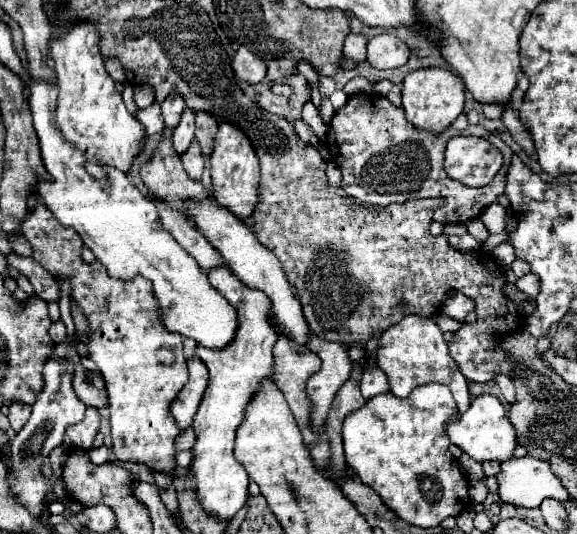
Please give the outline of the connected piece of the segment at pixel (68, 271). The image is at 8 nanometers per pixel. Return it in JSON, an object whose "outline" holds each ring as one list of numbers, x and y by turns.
{"outline":[[28,194,28,214,22,220,22,234,32,246,32,258,42,264,56,280,58,284,68,282,70,284,70,296,74,304,84,312,88,320,88,358,96,362,100,374,106,382,108,392,108,410,110,410,110,424,112,424,112,450,118,460,134,460,144,462,152,470,162,470,170,474,176,468,174,460,174,438,180,434,180,428,176,426,174,418,168,416,168,408,176,394,182,390,182,386,188,380,188,368,186,358,182,354,182,336,176,332,166,330,160,308,156,302,156,296,152,294,152,282,146,278,132,278,132,280,120,280,110,278,108,270,100,262,86,264,82,260,82,244,76,244,78,234,74,230,68,230,56,222,52,212,38,200,38,194]]}

